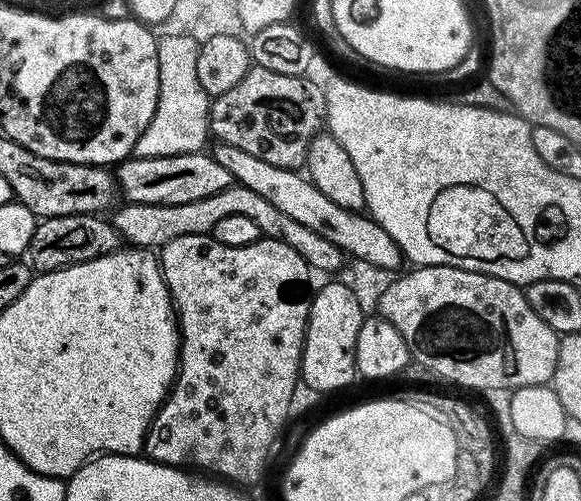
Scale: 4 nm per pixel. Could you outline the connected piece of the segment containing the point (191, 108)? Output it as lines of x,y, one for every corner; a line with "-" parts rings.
188,33
165,36
158,44
158,102
153,120
138,138
134,155
139,158
156,158
200,153
206,147
210,129
211,98
197,78
198,41

